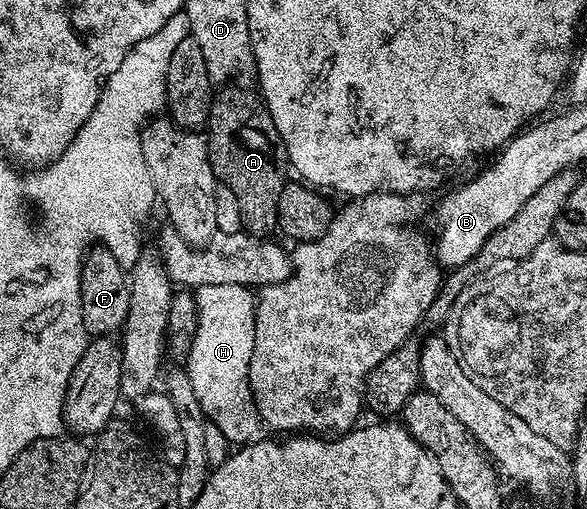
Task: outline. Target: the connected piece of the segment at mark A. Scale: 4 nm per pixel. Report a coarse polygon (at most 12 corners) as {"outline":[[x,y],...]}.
{"outline":[[221,86],[206,124],[216,182],[268,237],[288,154],[263,98]]}

